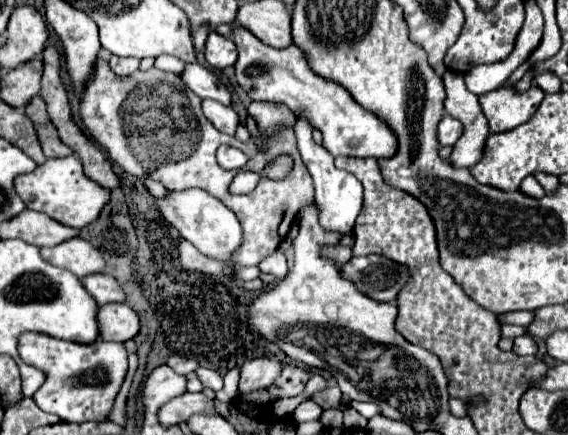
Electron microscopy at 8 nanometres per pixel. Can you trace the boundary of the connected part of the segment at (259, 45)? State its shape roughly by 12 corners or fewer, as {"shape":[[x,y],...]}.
{"shape":[[237,28],[237,84],[303,112],[333,156],[391,158],[397,138],[297,46]]}

